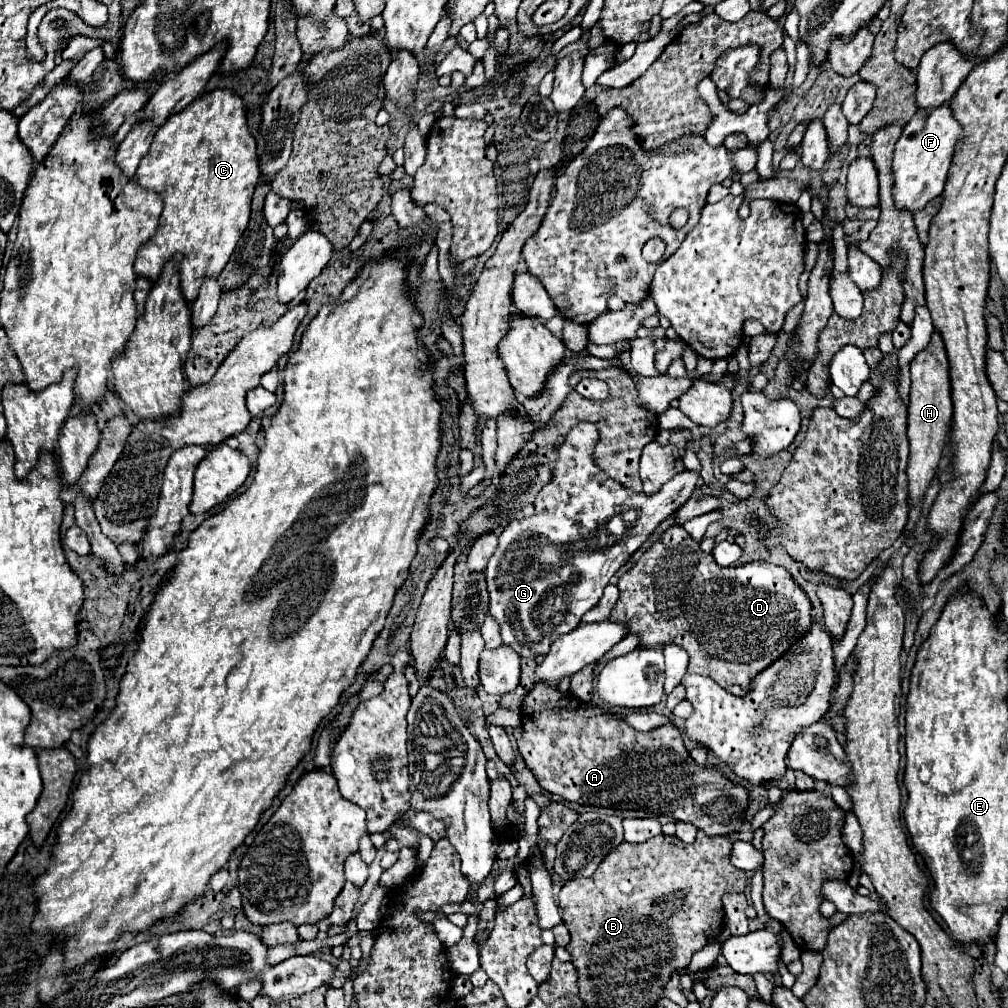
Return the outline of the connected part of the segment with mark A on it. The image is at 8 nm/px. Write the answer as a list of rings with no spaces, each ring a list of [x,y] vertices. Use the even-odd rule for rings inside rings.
[[[536,683],[522,705],[522,727],[524,735],[518,739],[518,751],[526,767],[534,773],[540,787],[564,801],[612,807],[612,809],[632,809],[636,817],[656,817],[666,815],[674,821],[688,821],[706,835],[728,837],[740,831],[746,809],[748,809],[748,789],[732,783],[716,767],[700,767],[682,743],[678,727],[664,725],[652,731],[636,731],[628,723],[606,715],[598,707],[590,707],[570,695],[560,695],[558,687],[542,687]]]

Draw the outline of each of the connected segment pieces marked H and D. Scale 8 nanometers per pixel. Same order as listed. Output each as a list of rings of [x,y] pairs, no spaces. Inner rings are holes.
[[[938,331],[932,335],[932,343],[920,351],[910,363],[912,385],[910,385],[910,403],[908,403],[908,439],[910,439],[910,459],[906,467],[908,475],[908,507],[912,509],[922,501],[926,489],[930,487],[948,433],[948,425],[952,419],[952,399],[950,399],[950,375],[948,375],[948,359],[942,347],[942,337]]]
[[[670,525],[662,535],[660,539],[648,549],[644,551],[644,555],[638,559],[638,563],[634,563],[620,579],[618,579],[618,589],[620,589],[620,597],[618,601],[614,603],[612,611],[610,611],[610,621],[614,623],[624,623],[630,633],[628,635],[636,635],[638,637],[638,647],[656,647],[656,645],[678,645],[682,647],[688,657],[690,657],[690,663],[688,663],[688,669],[686,673],[698,673],[698,675],[704,675],[704,677],[710,677],[714,679],[720,687],[728,689],[730,693],[734,695],[740,695],[744,697],[750,689],[752,689],[752,679],[764,671],[770,663],[774,663],[778,657],[782,657],[798,639],[802,639],[802,635],[806,635],[810,631],[810,625],[812,625],[812,603],[808,599],[808,595],[802,591],[802,587],[792,579],[792,575],[784,569],[784,567],[778,567],[778,565],[772,565],[772,563],[762,563],[762,561],[756,561],[756,563],[744,563],[744,565],[730,565],[730,567],[720,567],[712,553],[704,553],[698,545],[698,541],[694,541],[682,525]]]

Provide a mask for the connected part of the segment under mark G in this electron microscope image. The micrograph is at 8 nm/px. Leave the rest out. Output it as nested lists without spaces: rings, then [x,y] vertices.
[[[578,423],[560,447],[560,455],[554,467],[552,481],[538,493],[534,507],[536,513],[530,519],[512,519],[500,533],[500,545],[494,551],[486,567],[486,585],[490,593],[490,611],[498,619],[502,631],[502,643],[510,645],[522,657],[546,655],[550,643],[578,627],[580,617],[592,609],[602,597],[610,577],[628,561],[628,557],[648,539],[656,525],[684,505],[696,483],[698,473],[684,469],[674,475],[656,495],[634,493],[620,483],[608,479],[592,461],[592,449],[598,441],[596,427],[592,423]]]

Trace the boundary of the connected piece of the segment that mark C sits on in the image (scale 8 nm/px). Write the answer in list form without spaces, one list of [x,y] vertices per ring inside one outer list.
[[[216,89],[170,117],[156,131],[136,171],[136,183],[158,193],[164,209],[156,235],[140,249],[134,261],[134,271],[140,277],[156,281],[164,265],[180,253],[180,289],[184,299],[192,303],[204,279],[220,275],[244,233],[258,177],[256,143],[248,131],[246,109],[238,95],[228,89]]]

